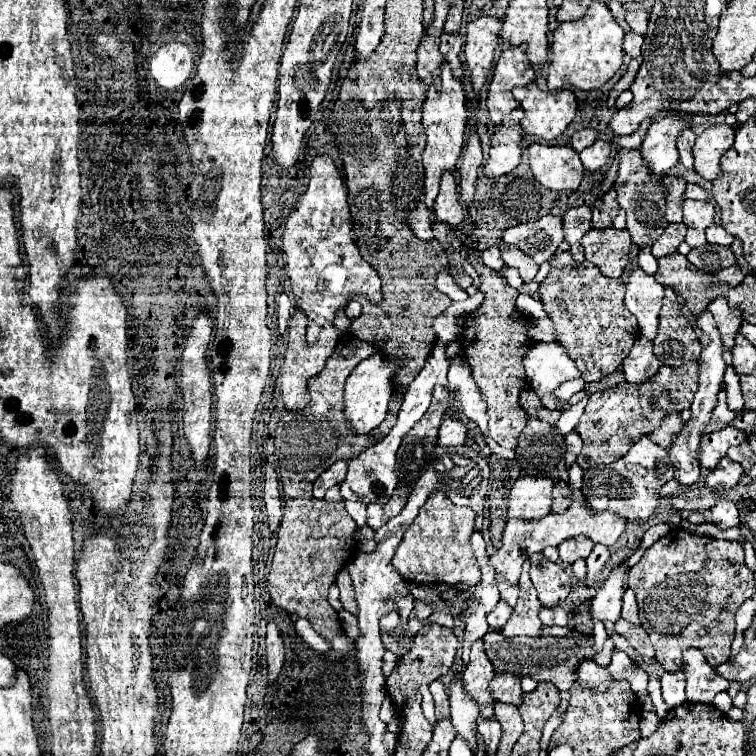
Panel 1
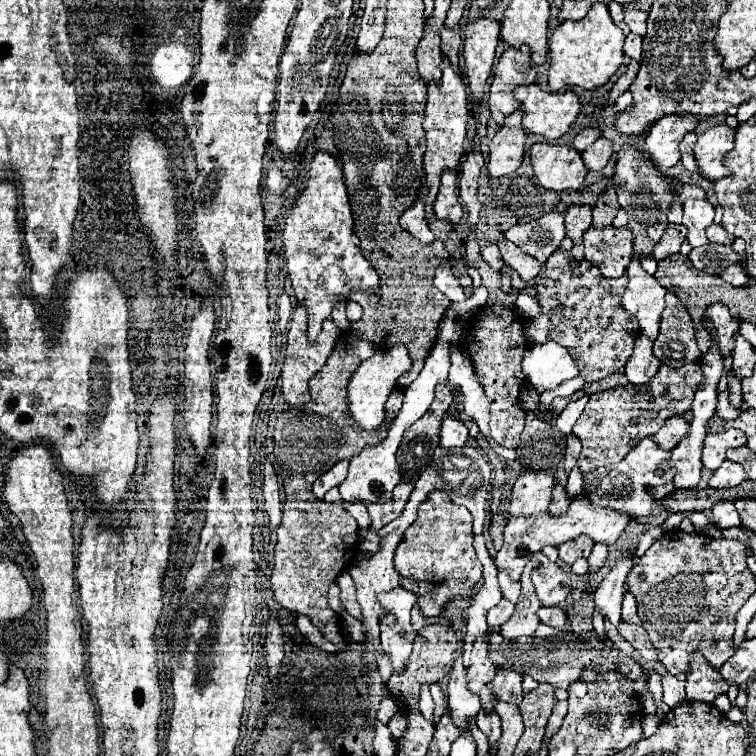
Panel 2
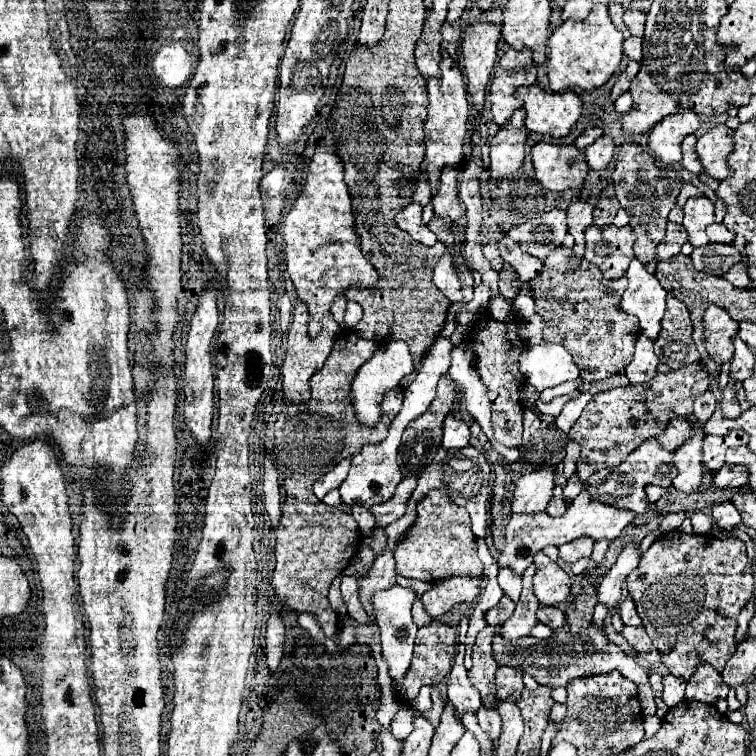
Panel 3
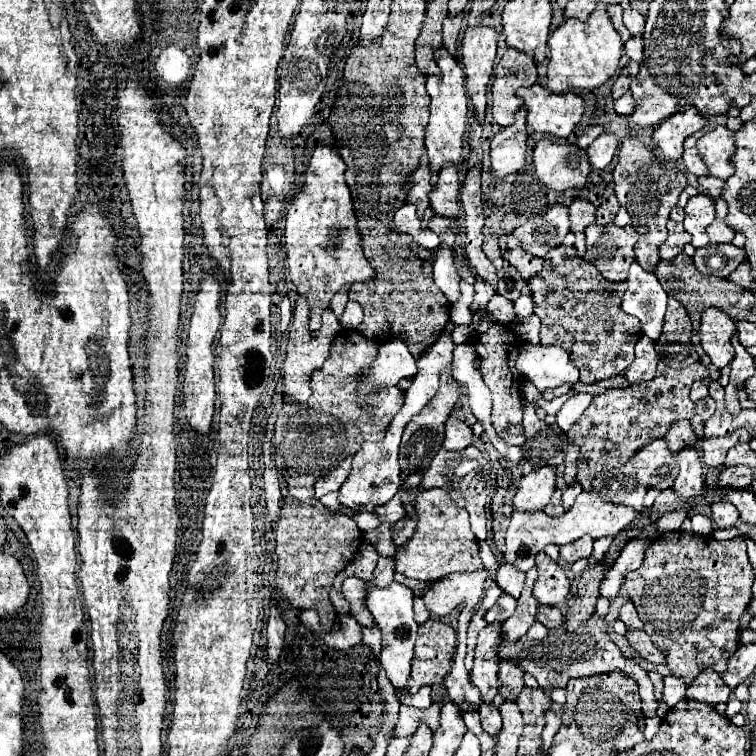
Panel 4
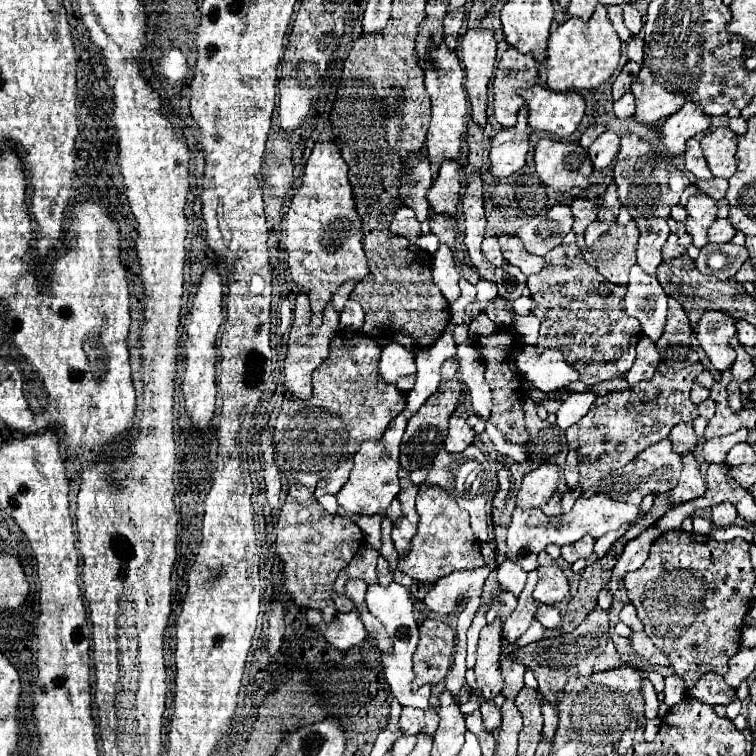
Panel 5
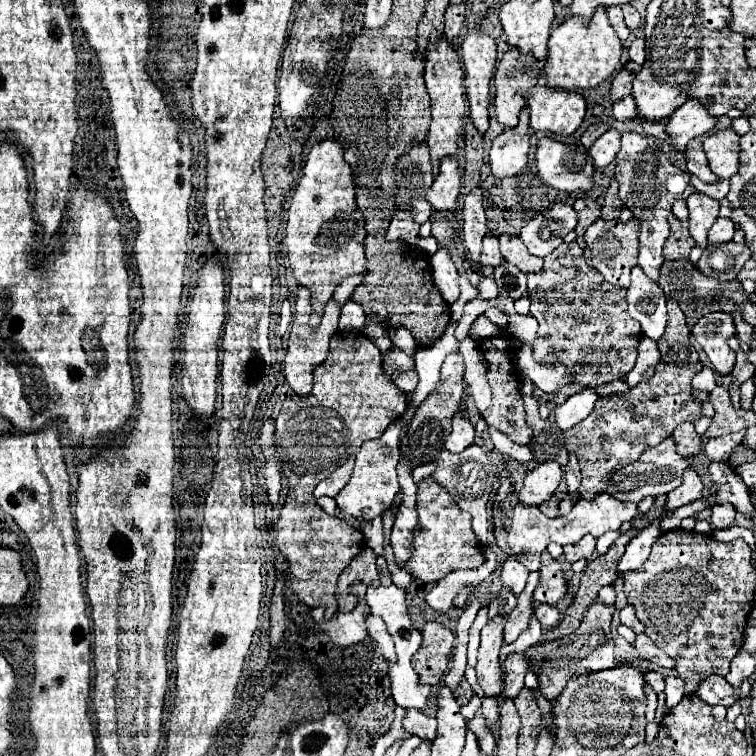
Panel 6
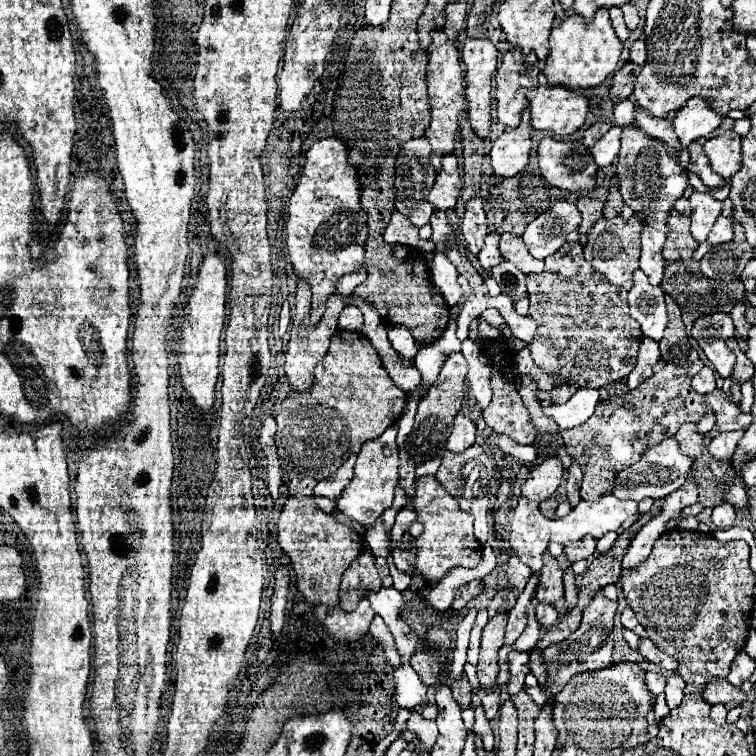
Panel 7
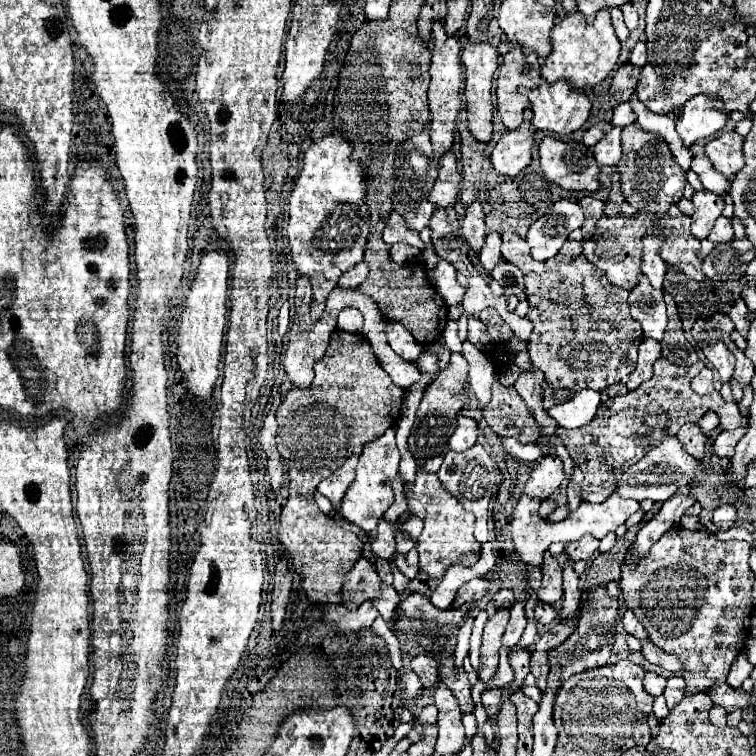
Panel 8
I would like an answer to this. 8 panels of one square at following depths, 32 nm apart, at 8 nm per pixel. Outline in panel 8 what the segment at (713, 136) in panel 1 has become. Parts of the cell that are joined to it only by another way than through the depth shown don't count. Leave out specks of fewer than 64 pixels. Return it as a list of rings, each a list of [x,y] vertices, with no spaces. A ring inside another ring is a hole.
[[[724,132],[722,136],[706,142],[704,150],[716,172],[726,178],[732,178],[744,166],[742,142],[744,138],[736,132]]]

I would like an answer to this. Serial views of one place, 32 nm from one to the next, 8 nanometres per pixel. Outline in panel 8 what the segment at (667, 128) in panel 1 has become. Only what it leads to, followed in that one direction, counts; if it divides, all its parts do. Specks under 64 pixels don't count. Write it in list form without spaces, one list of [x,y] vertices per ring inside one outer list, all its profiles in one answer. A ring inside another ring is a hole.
[[[694,96],[682,108],[682,114],[676,118],[676,132],[680,134],[686,146],[710,138],[716,130],[726,124],[728,114],[720,108],[718,100],[706,96]]]

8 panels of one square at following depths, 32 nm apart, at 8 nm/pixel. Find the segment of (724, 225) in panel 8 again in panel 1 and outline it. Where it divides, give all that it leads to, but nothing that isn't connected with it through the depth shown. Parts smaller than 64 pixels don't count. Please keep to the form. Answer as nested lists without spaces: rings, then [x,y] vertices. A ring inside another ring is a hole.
[[[712,224],[708,230],[706,230],[706,240],[710,242],[710,244],[718,244],[718,246],[730,246],[732,244],[732,236],[722,228],[722,226],[716,226],[716,224]]]

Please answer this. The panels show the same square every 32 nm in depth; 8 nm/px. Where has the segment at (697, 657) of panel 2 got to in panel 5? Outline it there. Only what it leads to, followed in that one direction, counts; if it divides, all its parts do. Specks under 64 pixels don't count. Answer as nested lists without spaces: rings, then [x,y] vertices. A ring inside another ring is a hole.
[[[706,672],[688,690],[688,696],[706,704],[730,704],[736,698],[736,690],[730,688],[716,672]]]

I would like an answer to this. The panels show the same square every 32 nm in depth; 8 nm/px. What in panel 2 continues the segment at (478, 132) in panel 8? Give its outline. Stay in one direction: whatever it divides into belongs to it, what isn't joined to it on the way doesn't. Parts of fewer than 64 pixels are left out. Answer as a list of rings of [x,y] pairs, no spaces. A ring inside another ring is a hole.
[[[480,18],[466,26],[464,48],[462,48],[464,70],[476,102],[482,100],[484,86],[492,72],[496,44],[500,40],[500,26],[502,24],[498,20],[490,18]]]

